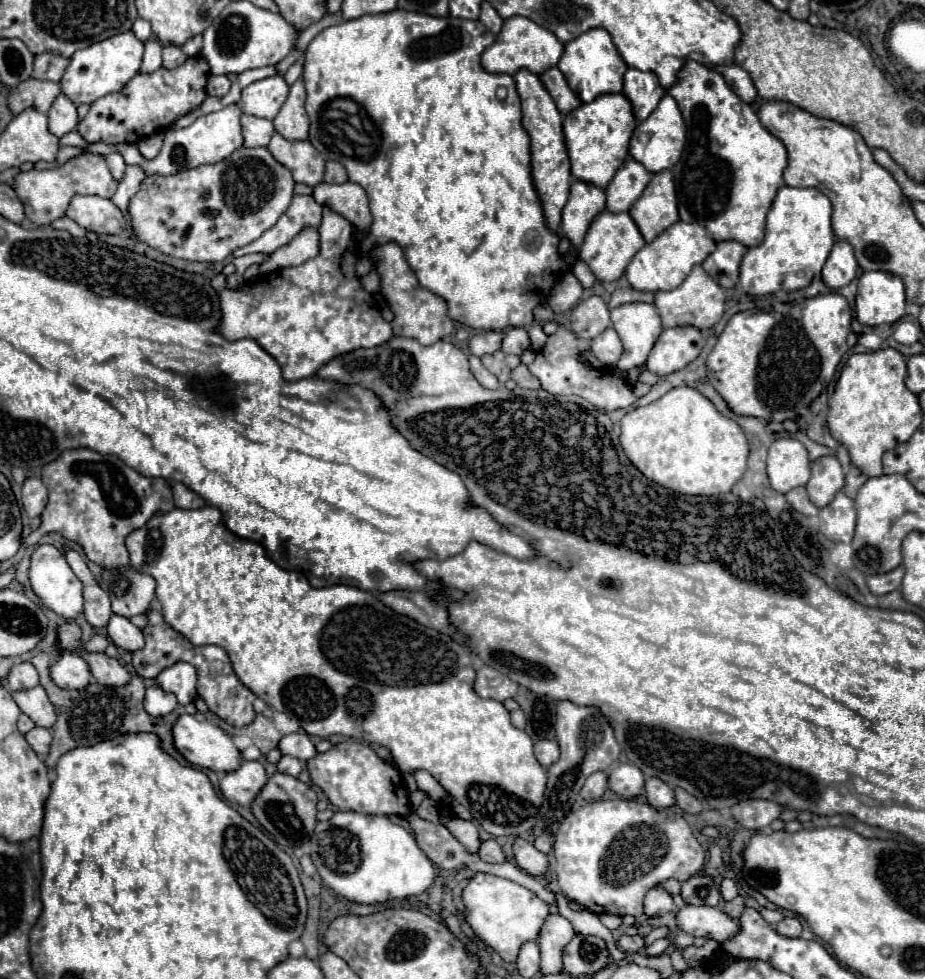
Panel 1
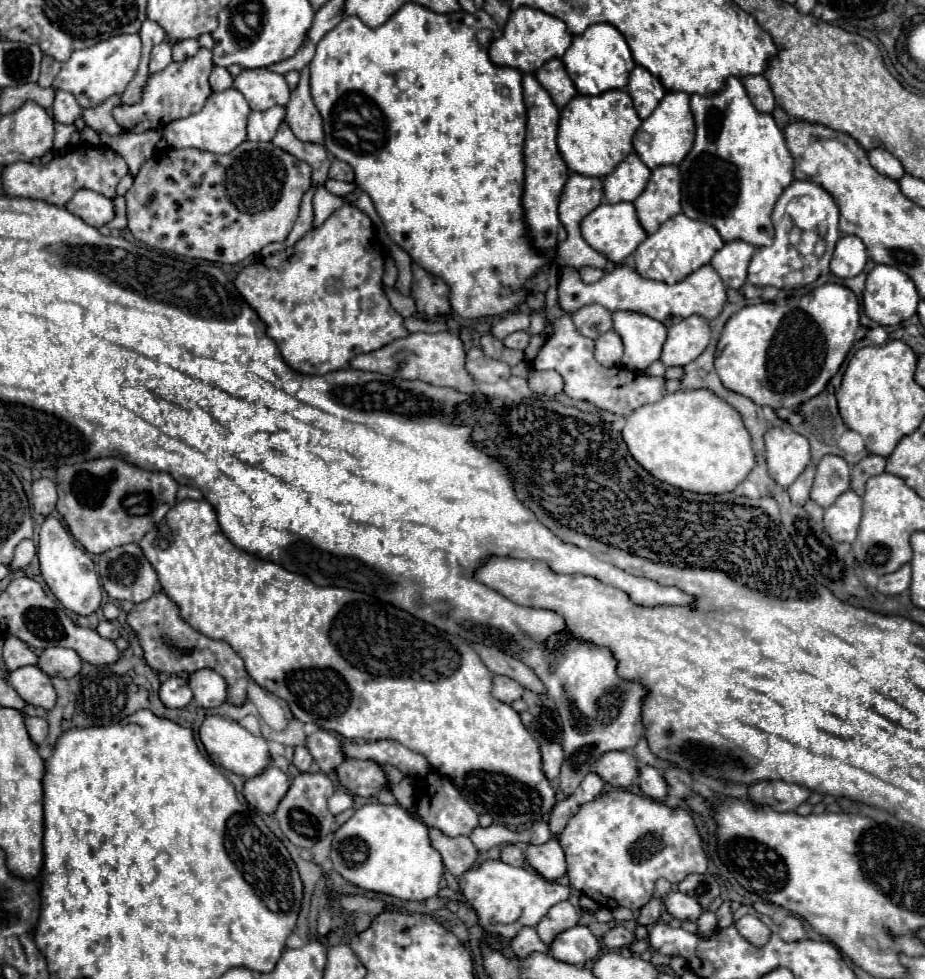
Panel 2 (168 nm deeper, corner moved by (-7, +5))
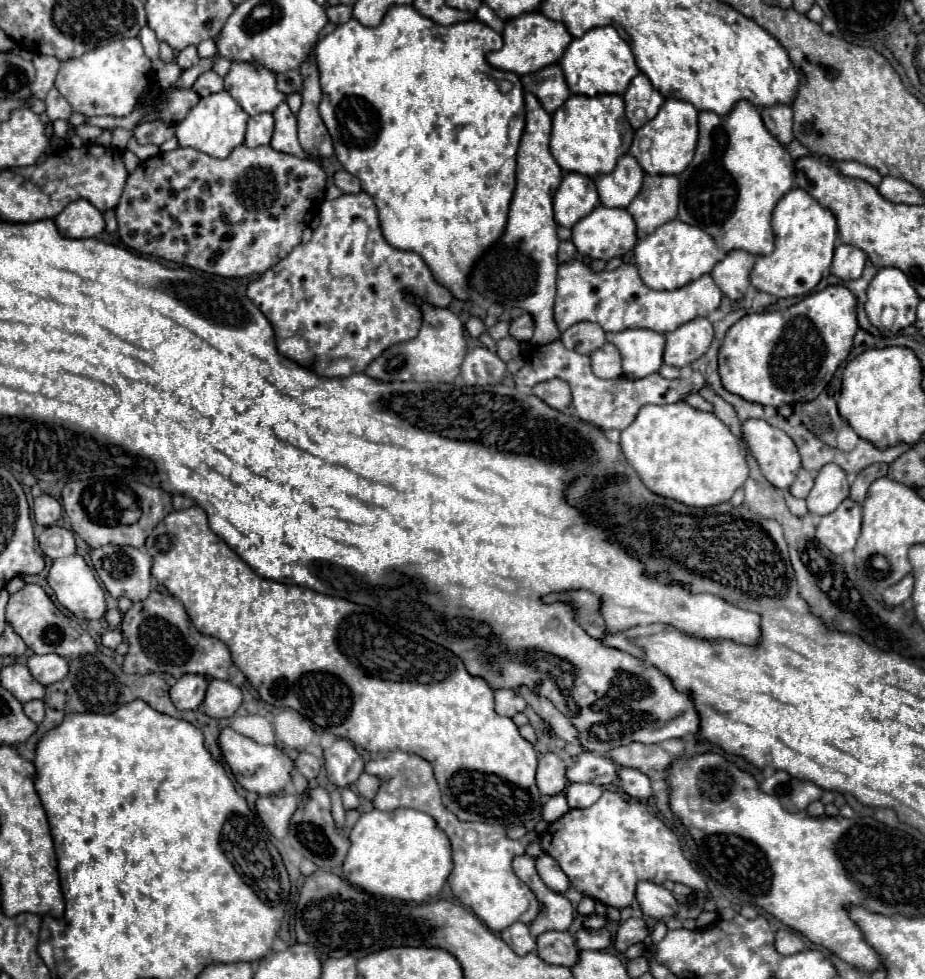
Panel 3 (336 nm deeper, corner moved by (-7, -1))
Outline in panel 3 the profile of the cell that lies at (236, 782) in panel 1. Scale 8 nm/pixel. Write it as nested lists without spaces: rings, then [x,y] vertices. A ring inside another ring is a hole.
[[[284,793],[284,795],[268,795],[268,797],[258,797],[256,801],[256,811],[268,831],[276,839],[284,839],[288,833],[288,823],[290,817],[294,815],[298,807],[298,797]]]

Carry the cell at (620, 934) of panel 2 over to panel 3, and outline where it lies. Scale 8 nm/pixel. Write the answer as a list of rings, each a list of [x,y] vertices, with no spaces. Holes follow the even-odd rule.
[[[580,929],[576,931],[578,949],[602,951],[612,945],[612,935],[606,929]]]

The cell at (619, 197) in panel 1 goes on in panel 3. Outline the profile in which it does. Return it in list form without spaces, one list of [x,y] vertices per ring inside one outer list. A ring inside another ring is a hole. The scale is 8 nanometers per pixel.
[[[622,155],[612,173],[596,175],[594,185],[602,205],[608,207],[628,207],[632,197],[640,191],[644,171],[632,155]]]

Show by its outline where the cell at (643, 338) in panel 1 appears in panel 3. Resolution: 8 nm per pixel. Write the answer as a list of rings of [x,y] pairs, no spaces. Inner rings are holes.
[[[624,329],[620,333],[606,333],[606,341],[618,347],[622,355],[624,377],[628,379],[648,377],[662,365],[662,333],[650,329]]]

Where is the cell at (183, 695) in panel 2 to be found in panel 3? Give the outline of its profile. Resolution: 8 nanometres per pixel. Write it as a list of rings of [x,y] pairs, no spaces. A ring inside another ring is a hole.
[[[184,675],[170,689],[170,697],[176,709],[190,711],[202,705],[206,689],[208,689],[208,679],[204,675]]]

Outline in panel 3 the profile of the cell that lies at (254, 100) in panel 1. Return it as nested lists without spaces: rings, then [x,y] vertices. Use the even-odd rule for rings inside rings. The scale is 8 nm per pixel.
[[[232,61],[232,67],[224,77],[224,89],[248,115],[274,111],[276,105],[286,99],[284,93],[276,89],[276,75],[272,71],[244,61]]]

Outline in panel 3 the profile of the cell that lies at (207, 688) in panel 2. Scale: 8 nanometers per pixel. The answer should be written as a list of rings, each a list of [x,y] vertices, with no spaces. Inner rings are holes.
[[[212,679],[208,685],[208,693],[204,699],[206,713],[214,719],[232,717],[242,703],[242,691],[234,687],[230,681]]]

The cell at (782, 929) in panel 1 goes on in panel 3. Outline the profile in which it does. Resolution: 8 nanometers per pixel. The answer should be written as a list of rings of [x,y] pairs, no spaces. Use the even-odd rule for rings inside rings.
[[[784,927],[784,929],[776,931],[776,949],[782,955],[794,955],[794,953],[804,951],[806,943],[802,941],[802,937],[796,931]]]

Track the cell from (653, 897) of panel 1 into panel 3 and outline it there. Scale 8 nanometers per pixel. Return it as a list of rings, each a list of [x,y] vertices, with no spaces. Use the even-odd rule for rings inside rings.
[[[630,917],[626,921],[620,923],[620,929],[616,933],[616,939],[614,939],[614,947],[620,951],[620,953],[626,953],[626,949],[634,943],[644,943],[646,937],[650,935],[644,919],[640,917]]]

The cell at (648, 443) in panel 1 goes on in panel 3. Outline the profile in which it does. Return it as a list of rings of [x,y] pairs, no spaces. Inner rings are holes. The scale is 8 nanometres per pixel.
[[[688,403],[644,405],[638,417],[622,431],[620,447],[626,461],[632,465],[632,469],[638,473],[642,483],[652,493],[680,501],[688,507],[714,507],[724,501],[730,501],[734,491],[742,487],[744,481],[748,479],[746,457],[738,439],[714,413],[698,411]]]

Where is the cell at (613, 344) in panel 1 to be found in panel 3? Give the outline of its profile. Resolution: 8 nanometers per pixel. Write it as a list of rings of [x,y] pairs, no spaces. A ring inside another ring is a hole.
[[[606,343],[600,349],[596,349],[596,353],[590,355],[590,363],[594,375],[600,379],[614,379],[622,375],[620,351],[612,343]]]

